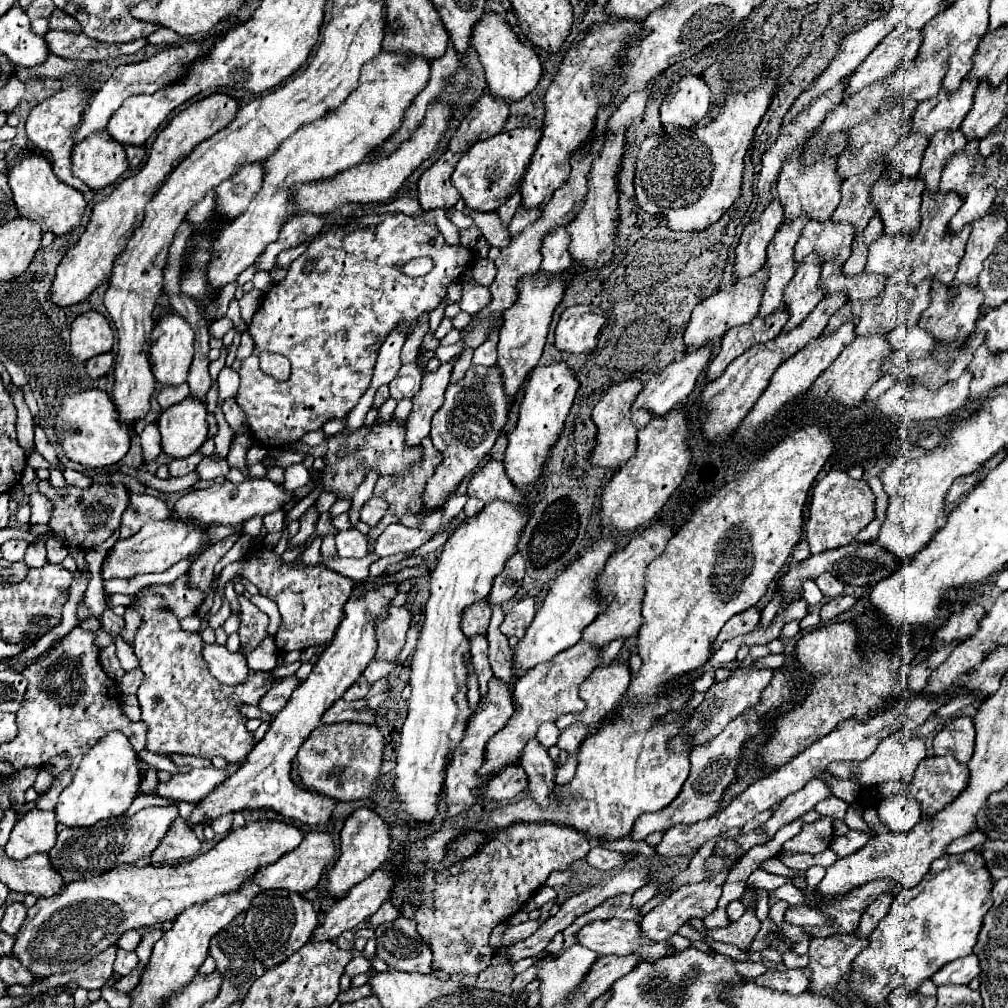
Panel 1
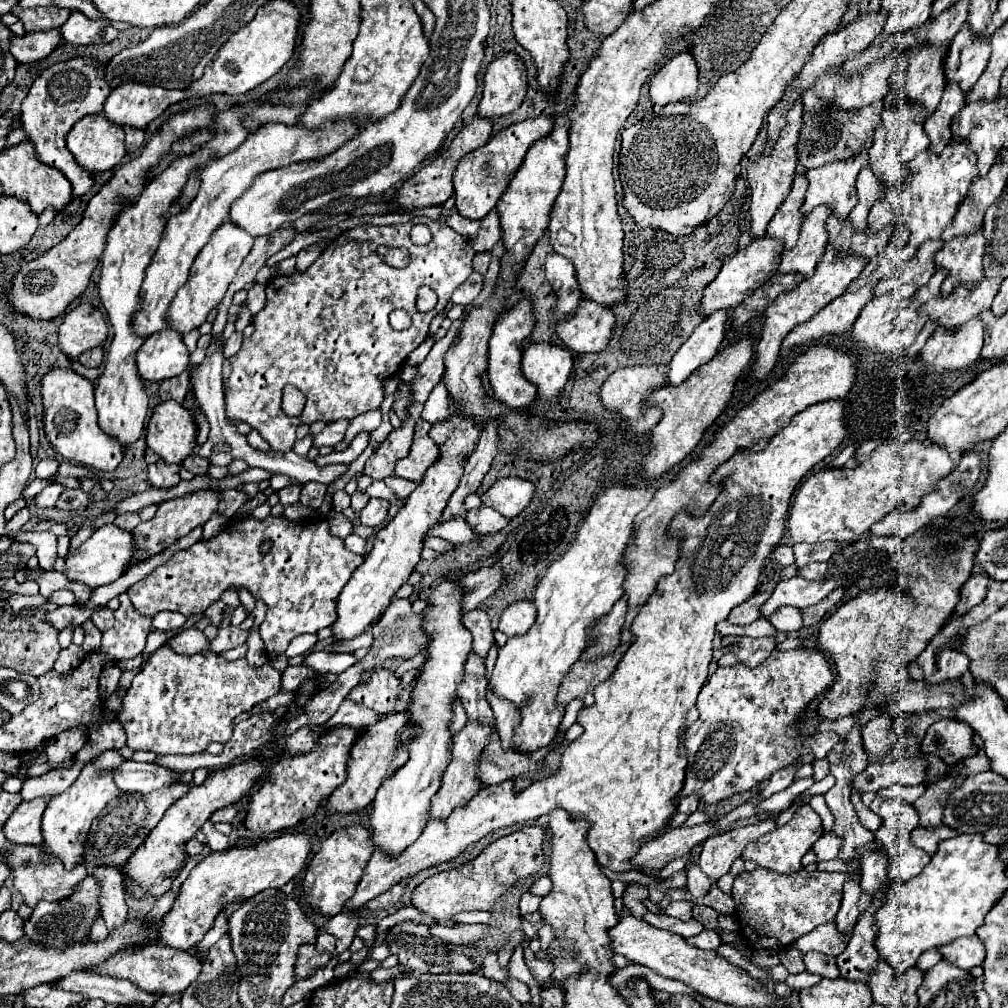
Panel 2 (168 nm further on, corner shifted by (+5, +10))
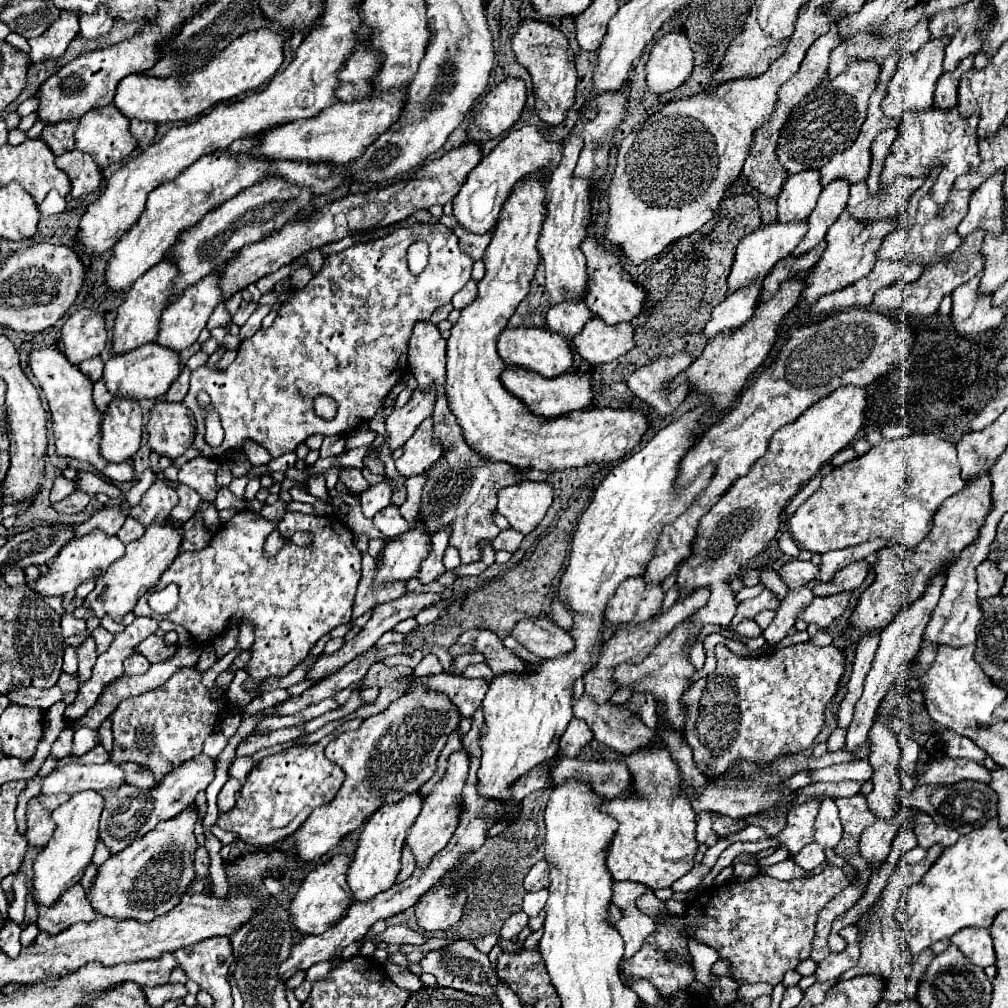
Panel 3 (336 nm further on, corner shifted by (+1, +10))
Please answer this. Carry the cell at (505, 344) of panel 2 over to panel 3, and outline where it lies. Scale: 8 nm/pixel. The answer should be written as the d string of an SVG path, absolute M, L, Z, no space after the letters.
M507 365L501 373L501 383L511 395L521 399L531 413L541 415L541 417L559 417L559 415L571 413L575 409L587 409L591 405L591 399L593 399L591 375L583 377L583 375L565 373L565 375L555 377L555 379L547 379L547 377L541 377L539 373L521 369L517 365L515 367Z

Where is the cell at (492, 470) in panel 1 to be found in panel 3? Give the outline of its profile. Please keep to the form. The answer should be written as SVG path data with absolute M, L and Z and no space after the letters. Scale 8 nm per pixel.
M519 481L499 491L497 513L507 517L513 529L527 535L541 523L551 501L553 501L553 489L549 483Z

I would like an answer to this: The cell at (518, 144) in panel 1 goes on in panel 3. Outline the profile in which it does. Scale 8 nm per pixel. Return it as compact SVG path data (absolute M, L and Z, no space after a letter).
M525 125L521 129L513 129L491 153L487 153L481 163L467 175L461 191L453 199L453 215L465 227L473 233L485 233L491 231L497 223L497 215L507 201L511 187L527 177L529 173L545 171L551 173L559 161L561 161L563 143L547 139L547 133L543 129L537 129L535 125Z

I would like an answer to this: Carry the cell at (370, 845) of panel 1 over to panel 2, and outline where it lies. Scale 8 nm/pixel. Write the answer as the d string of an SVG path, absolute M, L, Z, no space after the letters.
M357 825L357 827L335 831L321 843L321 851L311 859L303 877L303 893L307 899L307 907L311 907L313 911L325 917L333 917L343 911L345 901L353 897L355 887L363 875L363 869L375 851L369 839L371 833L361 825Z

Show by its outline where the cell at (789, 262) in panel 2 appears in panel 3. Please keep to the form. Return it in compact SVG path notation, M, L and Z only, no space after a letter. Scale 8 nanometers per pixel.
M843 179L833 181L831 185L827 185L823 189L823 193L817 201L817 207L811 211L811 215L807 219L809 231L803 237L803 241L793 249L793 253L791 253L793 257L809 253L811 249L815 249L825 239L827 229L843 213L845 205L847 205L847 199L849 199L849 185Z

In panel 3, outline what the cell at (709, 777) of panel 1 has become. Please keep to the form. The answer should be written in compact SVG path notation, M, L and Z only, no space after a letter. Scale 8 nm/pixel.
M811 641L791 645L775 651L771 657L739 657L725 645L717 645L717 669L701 677L687 689L683 703L689 705L689 719L685 725L685 741L693 751L693 761L707 773L727 773L735 761L755 761L755 765L769 765L777 757L801 753L811 747L813 739L823 727L825 707L837 691L843 675L845 657L835 645L817 647Z

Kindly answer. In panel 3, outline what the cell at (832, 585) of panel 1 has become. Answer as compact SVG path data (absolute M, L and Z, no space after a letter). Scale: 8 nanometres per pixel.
M787 561L787 563L779 569L779 575L783 577L783 581L785 581L791 589L797 589L799 585L807 585L809 581L817 579L819 567L813 565L811 561Z

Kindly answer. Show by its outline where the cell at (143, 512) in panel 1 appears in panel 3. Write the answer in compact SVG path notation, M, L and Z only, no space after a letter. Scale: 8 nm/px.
M127 517L125 523L123 523L123 527L119 529L117 537L119 537L123 543L129 543L129 541L133 541L133 539L139 539L139 537L143 535L143 531L145 531L145 527L143 527L139 521L135 521L135 517Z

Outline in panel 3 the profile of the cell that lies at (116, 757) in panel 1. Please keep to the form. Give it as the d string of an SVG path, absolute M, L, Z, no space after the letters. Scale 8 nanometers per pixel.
M81 791L75 793L67 803L59 805L51 815L55 823L55 831L49 843L37 853L33 863L33 901L43 905L53 905L65 889L79 883L85 867L91 863L95 845L97 845L97 831L99 831L99 817L105 807L105 799L97 791Z

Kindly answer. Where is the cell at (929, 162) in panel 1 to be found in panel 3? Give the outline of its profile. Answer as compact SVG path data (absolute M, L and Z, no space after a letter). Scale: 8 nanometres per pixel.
M973 55L969 59L963 59L963 63L951 71L951 73L943 73L937 81L935 87L935 107L937 109L953 109L957 105L957 89L959 89L959 81L961 77L973 67Z

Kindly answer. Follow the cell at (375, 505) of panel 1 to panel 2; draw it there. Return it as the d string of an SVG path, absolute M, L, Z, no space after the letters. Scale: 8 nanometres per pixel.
M369 499L367 507L361 511L361 523L371 525L371 527L381 525L387 519L387 509L389 509L389 501L385 501L385 499Z

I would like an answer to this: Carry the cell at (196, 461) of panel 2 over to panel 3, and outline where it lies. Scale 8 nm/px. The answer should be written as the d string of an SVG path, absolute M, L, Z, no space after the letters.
M195 511L195 515L183 525L183 541L181 541L181 551L195 551L203 549L211 541L211 533L205 531L203 527L203 517L201 511Z

